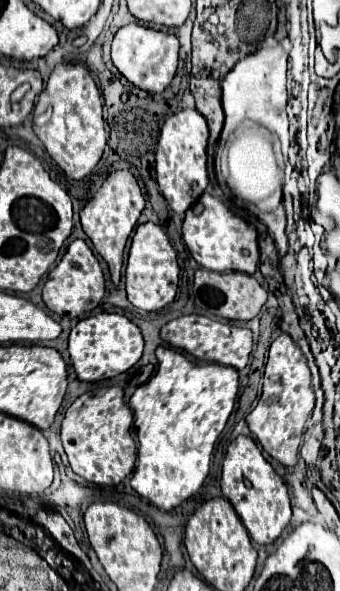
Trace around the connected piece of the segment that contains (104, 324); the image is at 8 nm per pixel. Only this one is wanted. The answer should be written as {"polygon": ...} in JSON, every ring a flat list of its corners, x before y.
{"polygon":[[99,313,81,319,69,335,69,355,81,381,111,379,131,369,143,355,143,337,139,327,119,313]]}

